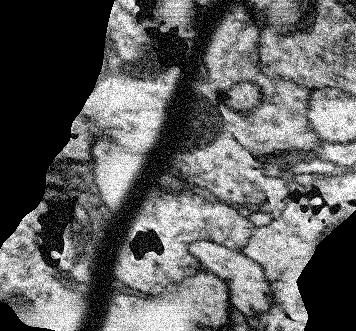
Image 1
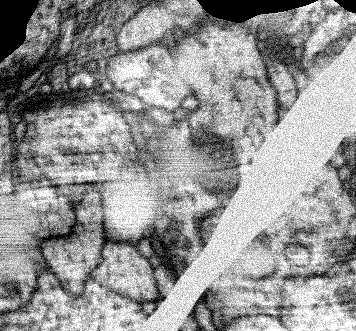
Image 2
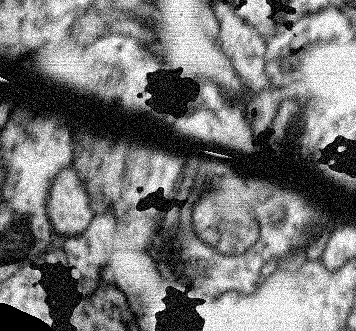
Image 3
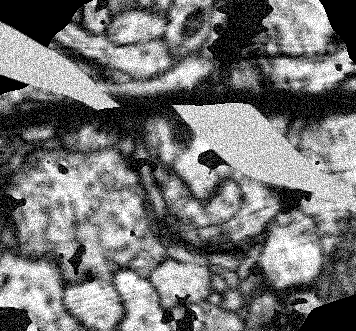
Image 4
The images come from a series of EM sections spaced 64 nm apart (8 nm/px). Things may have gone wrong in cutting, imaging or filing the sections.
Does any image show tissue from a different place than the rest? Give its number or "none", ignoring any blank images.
none

